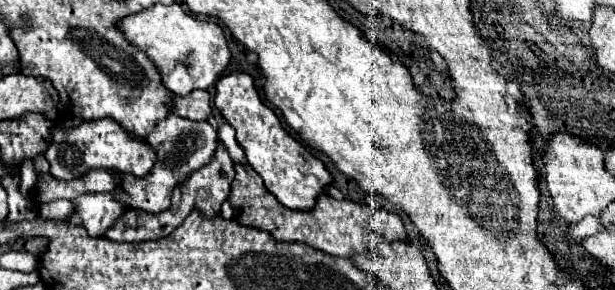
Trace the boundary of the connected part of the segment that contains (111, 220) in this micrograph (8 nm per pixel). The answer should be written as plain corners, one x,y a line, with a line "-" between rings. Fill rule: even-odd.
85,193
75,197
71,203
73,215
67,221
77,217
91,237
103,237
105,231
117,223
121,213
127,211
123,203
105,193

